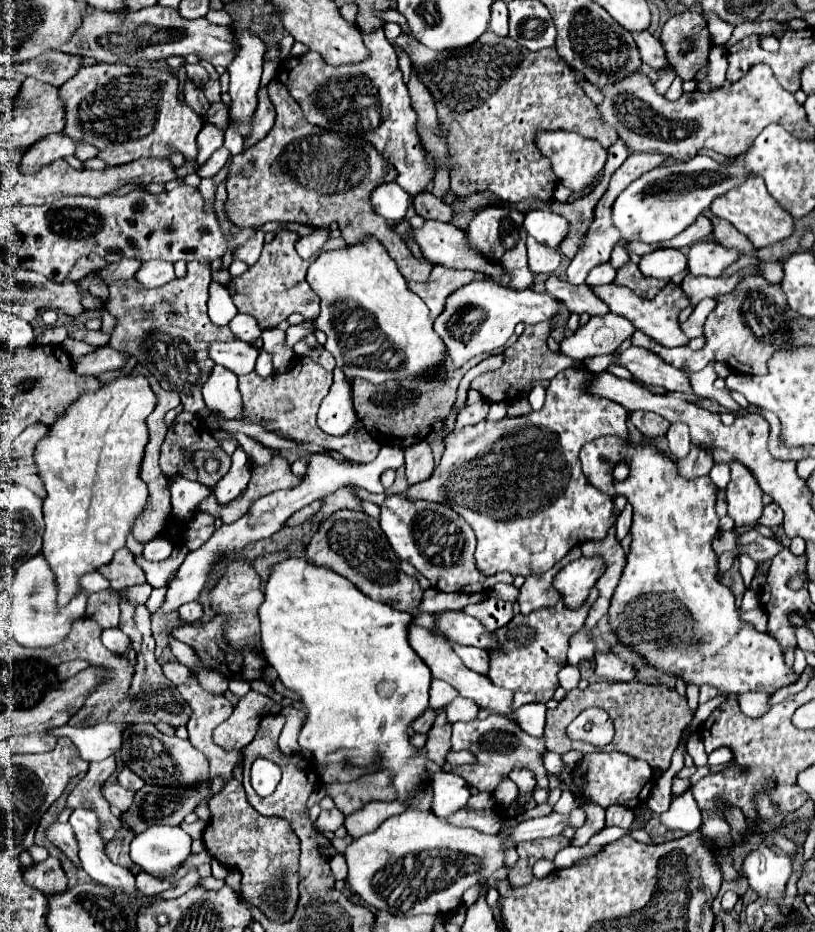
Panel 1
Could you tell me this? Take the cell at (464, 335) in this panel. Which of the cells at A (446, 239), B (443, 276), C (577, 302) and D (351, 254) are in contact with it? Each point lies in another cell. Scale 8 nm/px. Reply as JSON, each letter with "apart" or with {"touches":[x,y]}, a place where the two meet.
{"A":{"touches":[500,283]},"B":{"touches":[460,288]},"C":{"touches":[553,296]},"D":{"touches":[441,339]}}

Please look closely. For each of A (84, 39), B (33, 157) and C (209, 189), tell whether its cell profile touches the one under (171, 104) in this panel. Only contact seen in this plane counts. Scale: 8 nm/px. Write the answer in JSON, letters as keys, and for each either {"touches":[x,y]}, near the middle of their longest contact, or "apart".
{"A":{"touches":[108,63]},"B":{"touches":[72,137]},"C":"apart"}

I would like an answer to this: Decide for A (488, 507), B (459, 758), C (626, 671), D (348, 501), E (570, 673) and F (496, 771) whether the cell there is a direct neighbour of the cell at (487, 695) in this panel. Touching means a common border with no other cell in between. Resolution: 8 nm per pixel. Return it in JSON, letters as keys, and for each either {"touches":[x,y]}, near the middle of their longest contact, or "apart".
{"A":"apart","B":"apart","C":"apart","D":"apart","E":"apart","F":{"touches":[503,715]}}

